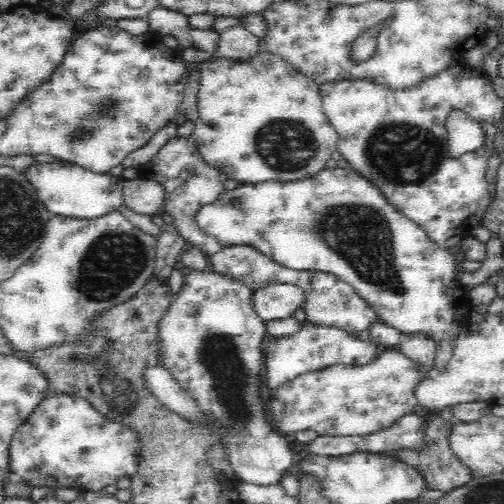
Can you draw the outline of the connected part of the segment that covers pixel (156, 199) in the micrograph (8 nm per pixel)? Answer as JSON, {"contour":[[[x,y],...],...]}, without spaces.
{"contour":[[[138,176],[123,181],[123,203],[134,211],[153,216],[164,209],[164,187],[154,179]]]}

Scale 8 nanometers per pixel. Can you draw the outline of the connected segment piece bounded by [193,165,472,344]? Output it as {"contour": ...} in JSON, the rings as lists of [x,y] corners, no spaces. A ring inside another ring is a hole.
{"contour":[[[350,165],[347,167],[335,167],[325,168],[308,178],[308,180],[299,180],[288,183],[281,183],[278,181],[262,182],[260,184],[244,185],[239,184],[235,189],[228,189],[222,192],[222,194],[210,204],[205,204],[197,210],[197,214],[193,216],[194,226],[205,234],[206,236],[212,236],[222,246],[240,246],[243,244],[252,245],[260,252],[266,254],[274,262],[278,263],[284,268],[291,268],[295,271],[316,271],[316,272],[329,272],[336,278],[347,282],[358,293],[358,296],[362,297],[368,304],[371,304],[376,310],[377,318],[384,324],[398,329],[398,331],[405,336],[412,336],[413,334],[426,333],[427,336],[435,338],[439,344],[442,340],[455,340],[458,336],[464,332],[468,327],[468,316],[472,310],[471,298],[468,291],[461,287],[456,282],[456,275],[459,270],[458,256],[456,251],[449,250],[446,246],[442,246],[435,243],[430,239],[428,233],[416,223],[416,221],[406,217],[404,211],[400,211],[398,207],[392,205],[390,200],[386,199],[386,196],[378,190],[378,187],[371,183],[370,180],[366,180],[364,175],[358,173],[352,169]],[[233,198],[238,198],[241,201],[239,207],[234,207],[231,203]]]}

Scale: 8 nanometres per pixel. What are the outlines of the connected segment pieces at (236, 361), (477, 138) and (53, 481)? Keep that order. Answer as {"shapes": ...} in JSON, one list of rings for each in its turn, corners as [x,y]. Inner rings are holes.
{"shapes":[[[[185,271],[183,286],[178,296],[171,301],[165,315],[158,323],[158,366],[168,370],[184,392],[196,404],[203,419],[195,419],[215,436],[226,458],[220,464],[234,482],[266,486],[279,483],[282,474],[293,465],[294,451],[284,433],[272,422],[268,404],[264,398],[265,337],[267,326],[254,311],[251,301],[253,291],[242,286],[229,276],[212,272]]],[[[450,111],[445,120],[445,129],[450,156],[460,157],[466,152],[476,152],[486,143],[481,125],[464,111]]],[[[66,395],[48,396],[16,430],[9,451],[11,472],[18,474],[22,482],[34,487],[71,487],[79,492],[104,491],[106,484],[115,484],[120,476],[130,478],[139,461],[139,444],[131,428],[106,419],[81,397]]]]}

